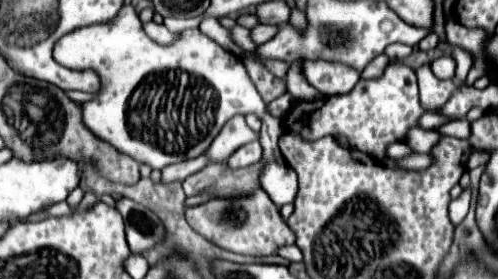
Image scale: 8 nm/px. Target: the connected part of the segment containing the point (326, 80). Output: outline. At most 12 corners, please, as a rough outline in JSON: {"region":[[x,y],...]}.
{"region":[[303,60],[307,82],[323,96],[347,94],[359,72],[325,60]]}

